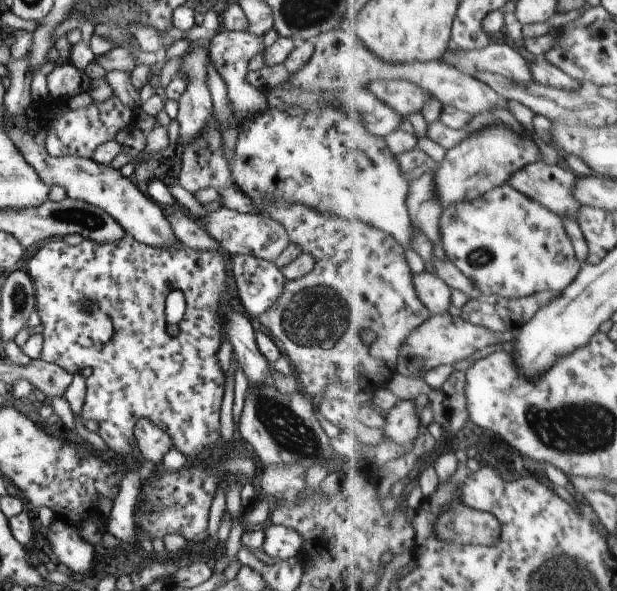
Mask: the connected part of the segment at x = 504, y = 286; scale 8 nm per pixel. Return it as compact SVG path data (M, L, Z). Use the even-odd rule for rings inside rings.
M510 183L485 194L477 201L445 208L442 215L442 238L450 260L475 282L484 295L519 299L549 290L563 293L576 282L584 268L563 218Z

